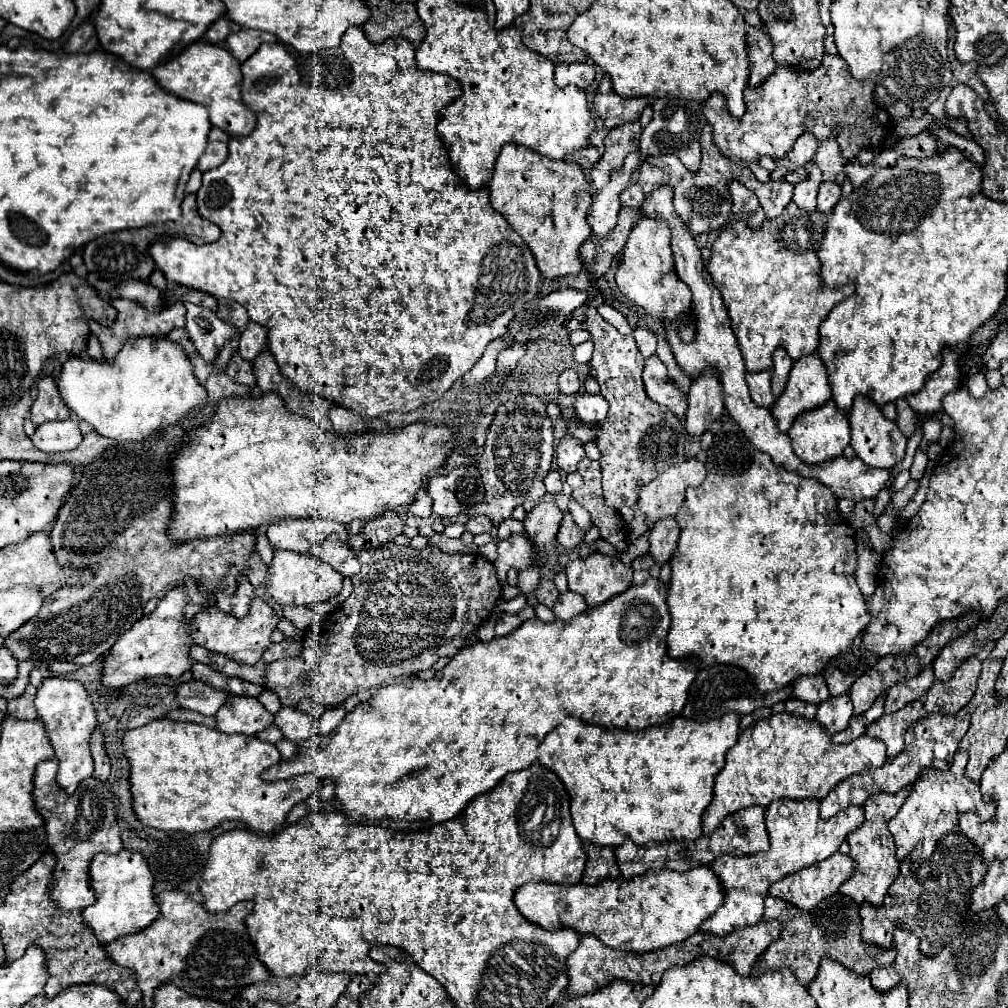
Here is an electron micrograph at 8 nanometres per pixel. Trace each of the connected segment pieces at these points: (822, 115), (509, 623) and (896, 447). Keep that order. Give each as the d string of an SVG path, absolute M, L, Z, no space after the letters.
M825 54L817 70L797 74L797 70L777 66L759 88L745 88L747 110L741 120L729 114L725 96L717 92L703 102L703 114L715 130L713 140L719 150L739 166L749 166L761 156L783 158L803 132L815 134L821 142L835 138L841 146L841 156L853 160L863 148L885 146L895 128L889 112L873 102L875 86L873 80L853 78L839 54Z
M503 614L503 616L497 620L495 636L505 636L505 634L513 632L517 626L521 626L521 618L519 618L517 614Z
M857 396L853 400L853 406L849 410L849 424L851 424L851 446L855 448L857 456L873 468L891 468L895 466L899 460L903 460L905 456L905 446L907 446L907 438L901 434L901 430L897 428L895 422L887 420L879 406L865 398L865 396Z

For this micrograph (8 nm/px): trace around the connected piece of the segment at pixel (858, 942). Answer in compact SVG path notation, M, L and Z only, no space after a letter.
M833 894L833 898L825 898L825 902L819 902L813 910L797 910L797 906L789 906L787 902L781 902L781 898L767 896L765 898L765 918L767 920L781 920L783 932L777 942L773 942L765 954L759 958L759 962L753 968L753 976L761 974L765 970L779 970L789 968L801 982L813 982L819 960L823 956L831 956L845 968L857 972L857 974L869 974L873 968L889 966L895 962L895 946L891 950L877 950L875 946L869 946L861 938L861 916L855 902L849 902L843 894Z

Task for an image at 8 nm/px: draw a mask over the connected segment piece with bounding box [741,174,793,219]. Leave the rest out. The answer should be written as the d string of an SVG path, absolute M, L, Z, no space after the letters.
M745 174L741 176L741 182L745 186L749 186L751 190L755 190L767 218L775 218L779 216L785 206L791 202L793 196L793 184L787 180L769 180L769 182L759 182L753 174Z

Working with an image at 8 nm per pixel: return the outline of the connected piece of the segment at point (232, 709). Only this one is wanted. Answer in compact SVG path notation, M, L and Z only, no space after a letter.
M229 694L225 706L215 714L217 730L227 734L253 736L273 724L273 714L257 698L241 698Z

